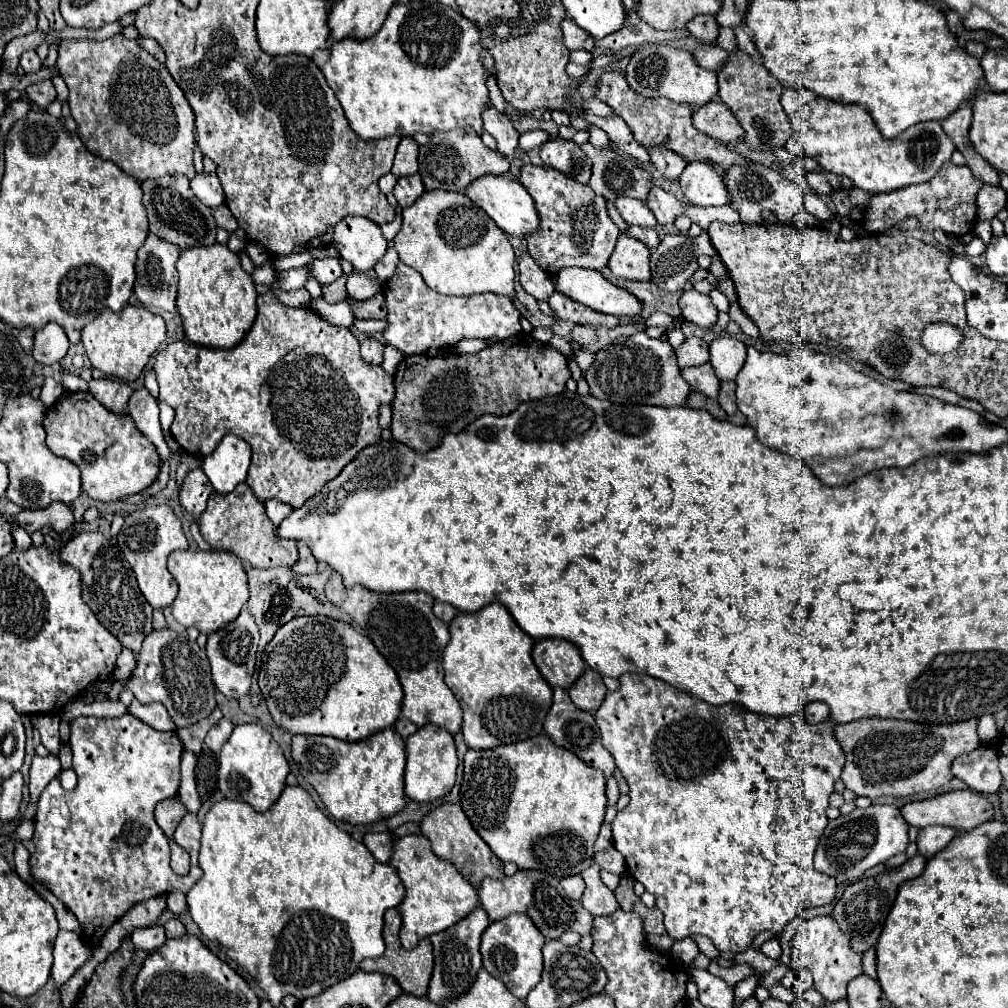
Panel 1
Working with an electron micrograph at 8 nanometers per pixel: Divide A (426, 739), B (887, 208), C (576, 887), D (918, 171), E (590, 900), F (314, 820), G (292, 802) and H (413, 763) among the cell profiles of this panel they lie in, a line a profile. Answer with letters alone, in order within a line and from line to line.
A H
B
C
D
E
F G

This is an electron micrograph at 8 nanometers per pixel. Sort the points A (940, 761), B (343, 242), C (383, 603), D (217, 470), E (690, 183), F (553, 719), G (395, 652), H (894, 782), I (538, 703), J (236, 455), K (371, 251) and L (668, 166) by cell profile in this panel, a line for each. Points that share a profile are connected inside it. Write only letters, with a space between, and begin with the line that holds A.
A H
B K
C G
D J
E
F
I
L

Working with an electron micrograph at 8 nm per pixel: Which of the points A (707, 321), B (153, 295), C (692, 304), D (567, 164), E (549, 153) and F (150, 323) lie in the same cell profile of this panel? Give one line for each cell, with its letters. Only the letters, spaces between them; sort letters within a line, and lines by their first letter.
A C
B
D E
F

